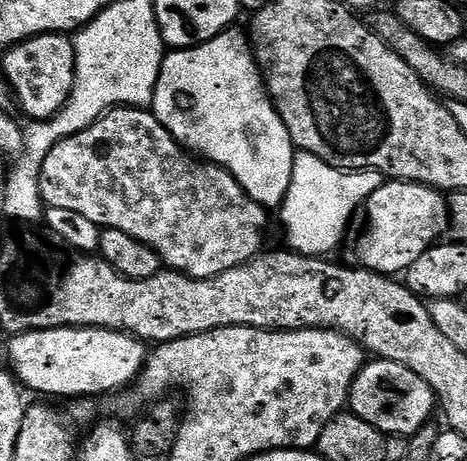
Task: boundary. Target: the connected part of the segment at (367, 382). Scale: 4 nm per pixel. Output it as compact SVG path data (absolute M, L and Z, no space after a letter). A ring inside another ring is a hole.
M371 359L362 365L354 384L350 388L349 411L390 436L411 437L425 424L431 423L430 416L436 412L436 397L428 382L420 374L412 374L408 366L400 366L391 360Z

